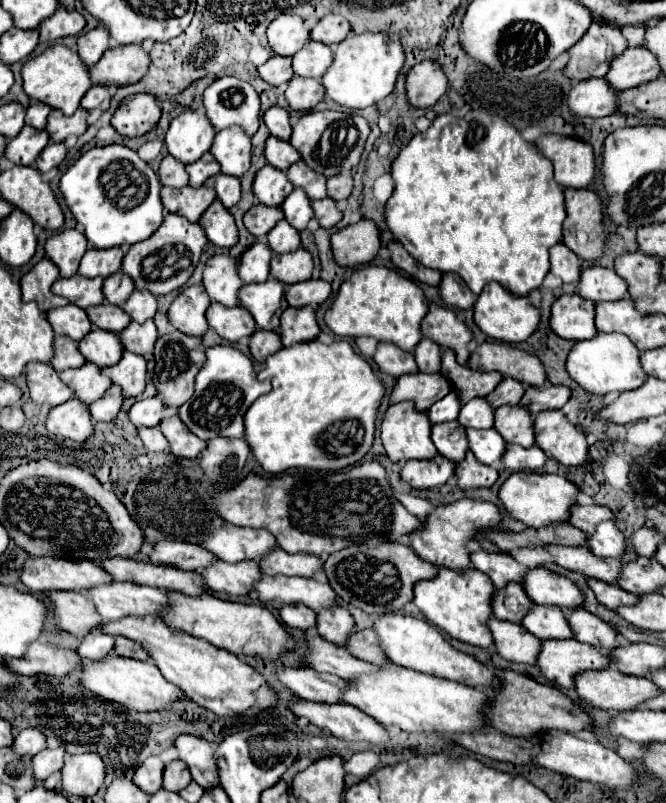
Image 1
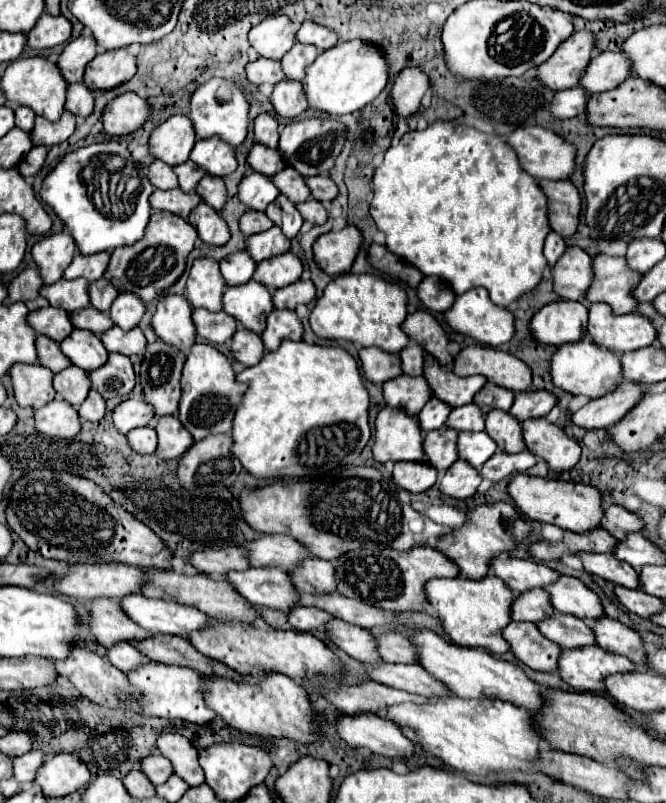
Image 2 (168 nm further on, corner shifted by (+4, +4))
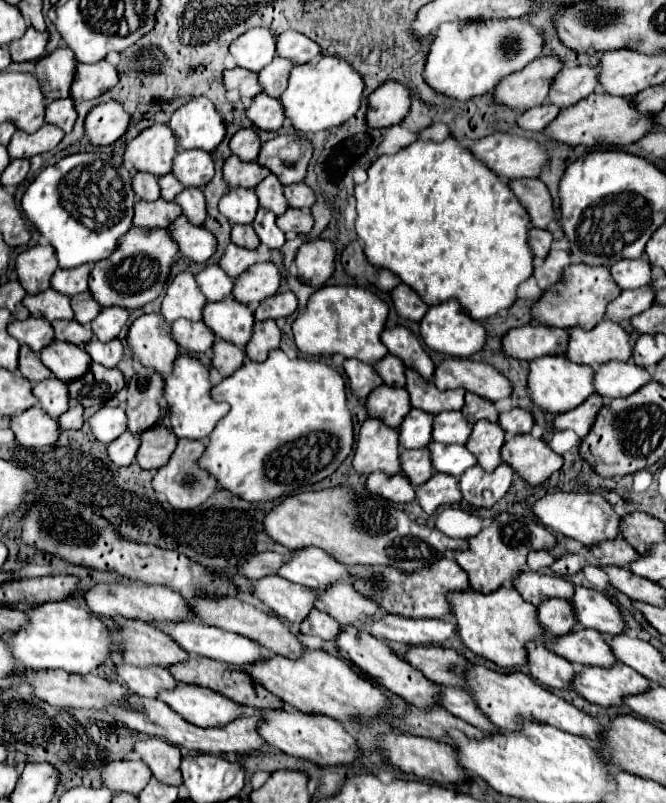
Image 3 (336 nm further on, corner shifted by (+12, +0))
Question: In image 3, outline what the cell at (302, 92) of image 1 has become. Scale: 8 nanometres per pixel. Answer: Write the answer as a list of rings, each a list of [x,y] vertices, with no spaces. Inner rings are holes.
[[[262,92],[254,96],[250,108],[246,108],[246,116],[254,128],[276,132],[284,122],[284,108],[280,108],[280,100],[264,96]]]

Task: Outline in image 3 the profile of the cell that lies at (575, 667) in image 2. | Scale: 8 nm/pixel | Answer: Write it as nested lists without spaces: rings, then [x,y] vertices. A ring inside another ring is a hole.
[[[618,662],[612,668],[586,666],[574,680],[574,690],[588,702],[610,708],[622,706],[624,696],[642,694],[650,688],[650,680],[640,676],[630,666]]]

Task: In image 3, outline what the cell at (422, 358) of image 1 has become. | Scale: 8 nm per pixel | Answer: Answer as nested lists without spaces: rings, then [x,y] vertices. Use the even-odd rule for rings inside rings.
[[[388,354],[380,362],[374,364],[376,374],[384,380],[386,386],[392,388],[404,388],[404,364],[402,360],[396,360],[396,356]]]

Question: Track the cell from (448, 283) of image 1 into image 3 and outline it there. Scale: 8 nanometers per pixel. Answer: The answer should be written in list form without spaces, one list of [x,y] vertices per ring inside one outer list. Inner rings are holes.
[[[398,284],[392,292],[392,302],[394,308],[398,312],[400,318],[408,318],[414,322],[420,322],[424,312],[428,310],[428,306],[424,306],[424,302],[420,300],[420,296],[416,296],[416,292],[412,292],[412,288],[408,288],[406,284]]]

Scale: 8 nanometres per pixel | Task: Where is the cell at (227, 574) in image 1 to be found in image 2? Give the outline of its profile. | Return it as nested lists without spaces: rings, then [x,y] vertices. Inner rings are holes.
[[[248,568],[242,572],[228,572],[226,578],[234,586],[234,590],[252,606],[268,606],[282,612],[288,612],[296,606],[296,588],[288,580],[288,574],[280,568]]]

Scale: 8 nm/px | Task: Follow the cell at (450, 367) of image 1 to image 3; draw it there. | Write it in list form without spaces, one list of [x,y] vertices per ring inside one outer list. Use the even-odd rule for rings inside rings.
[[[406,370],[406,390],[410,394],[410,406],[420,408],[430,414],[440,414],[446,410],[460,410],[464,404],[464,390],[438,390],[432,382],[426,382],[418,372]]]

